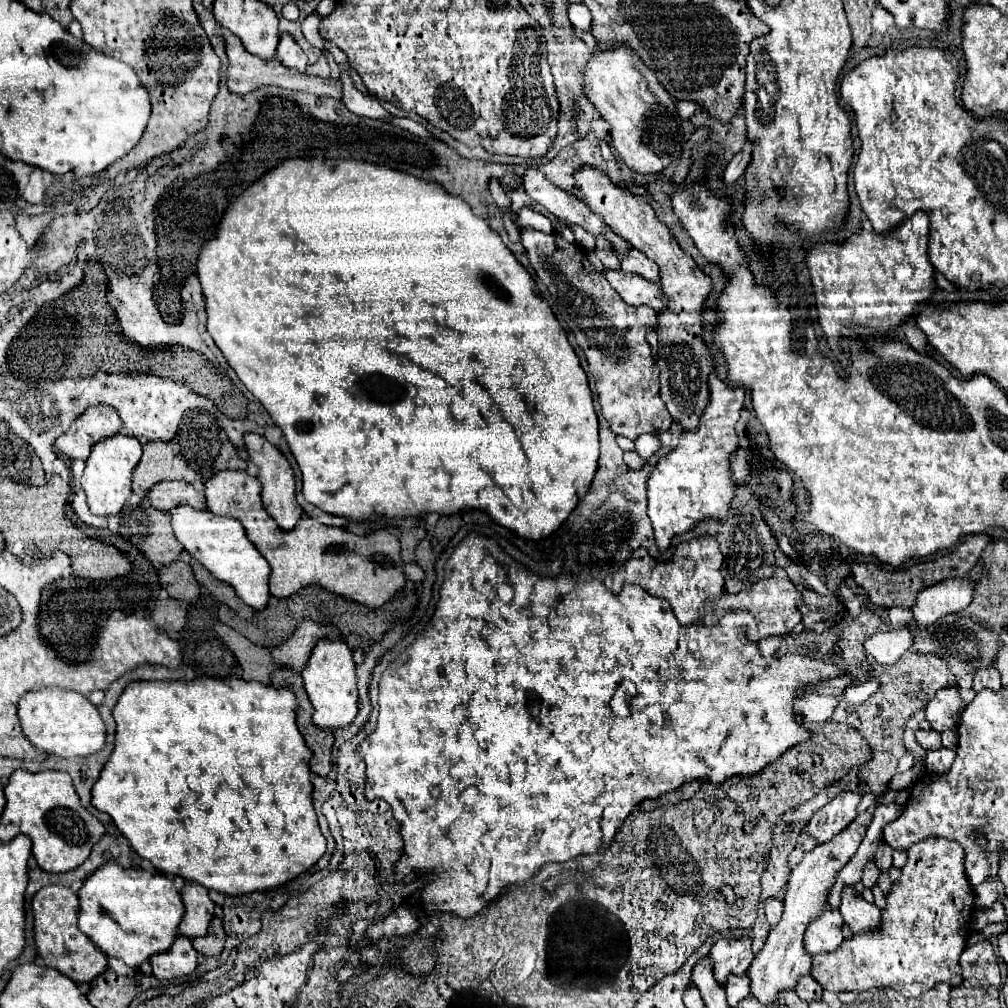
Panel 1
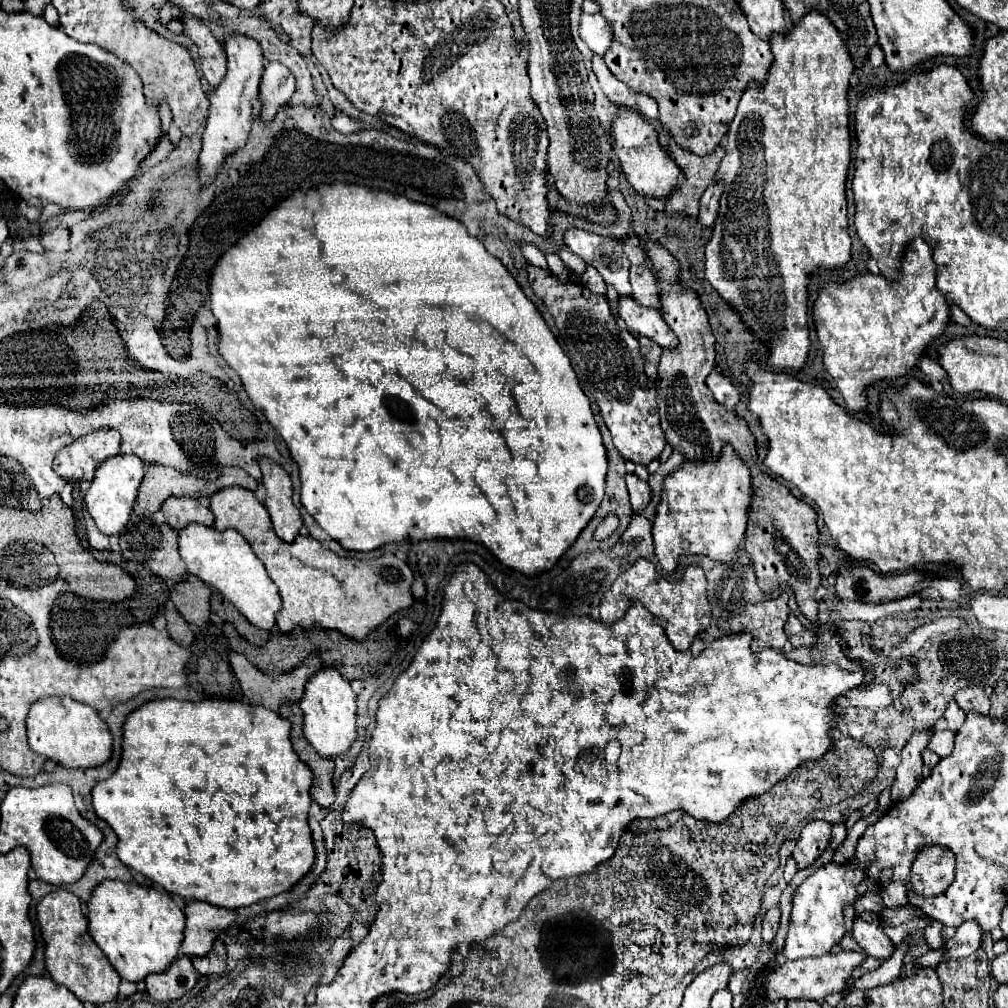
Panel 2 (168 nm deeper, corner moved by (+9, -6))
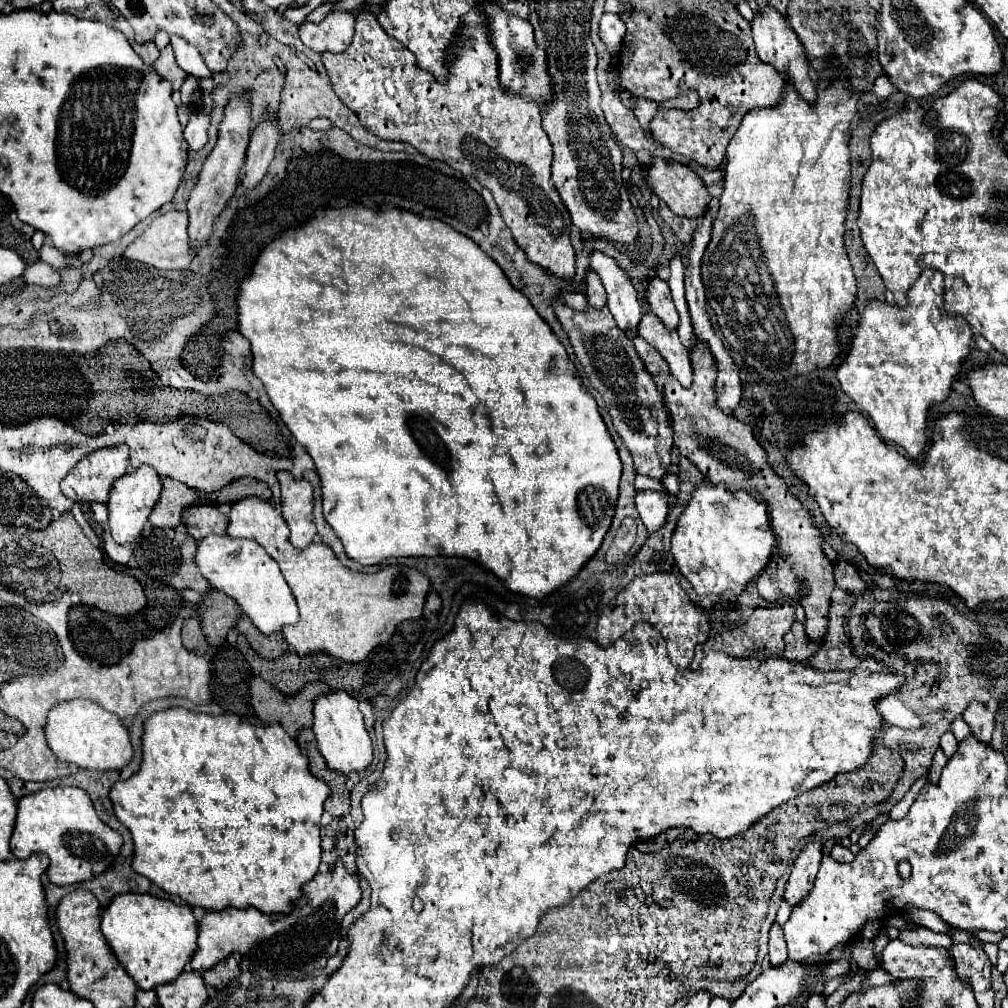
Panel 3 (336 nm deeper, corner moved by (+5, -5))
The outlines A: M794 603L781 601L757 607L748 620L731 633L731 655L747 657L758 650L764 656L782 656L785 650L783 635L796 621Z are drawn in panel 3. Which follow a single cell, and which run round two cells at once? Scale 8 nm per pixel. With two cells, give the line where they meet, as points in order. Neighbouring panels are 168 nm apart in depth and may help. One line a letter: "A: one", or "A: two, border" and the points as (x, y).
A: one

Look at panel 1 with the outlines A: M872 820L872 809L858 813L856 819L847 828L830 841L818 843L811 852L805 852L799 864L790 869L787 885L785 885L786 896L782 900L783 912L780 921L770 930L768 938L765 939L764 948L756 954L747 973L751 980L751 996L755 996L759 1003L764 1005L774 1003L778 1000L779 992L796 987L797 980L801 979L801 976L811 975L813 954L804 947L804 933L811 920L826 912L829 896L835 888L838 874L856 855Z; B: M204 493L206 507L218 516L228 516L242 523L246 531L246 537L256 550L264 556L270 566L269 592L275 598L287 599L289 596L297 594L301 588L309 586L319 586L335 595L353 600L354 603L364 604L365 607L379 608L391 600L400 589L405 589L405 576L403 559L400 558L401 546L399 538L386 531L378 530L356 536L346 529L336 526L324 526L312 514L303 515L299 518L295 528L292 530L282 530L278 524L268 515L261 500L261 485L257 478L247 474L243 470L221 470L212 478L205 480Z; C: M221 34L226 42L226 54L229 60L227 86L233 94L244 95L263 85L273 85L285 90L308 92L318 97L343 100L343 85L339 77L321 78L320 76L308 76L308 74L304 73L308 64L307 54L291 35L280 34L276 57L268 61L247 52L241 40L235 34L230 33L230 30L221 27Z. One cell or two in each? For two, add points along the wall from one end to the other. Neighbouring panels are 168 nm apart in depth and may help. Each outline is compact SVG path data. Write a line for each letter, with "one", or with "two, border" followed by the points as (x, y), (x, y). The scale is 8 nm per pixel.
A: one
B: one
C: two, border (276, 56), (288, 67), (293, 67), (303, 73)

